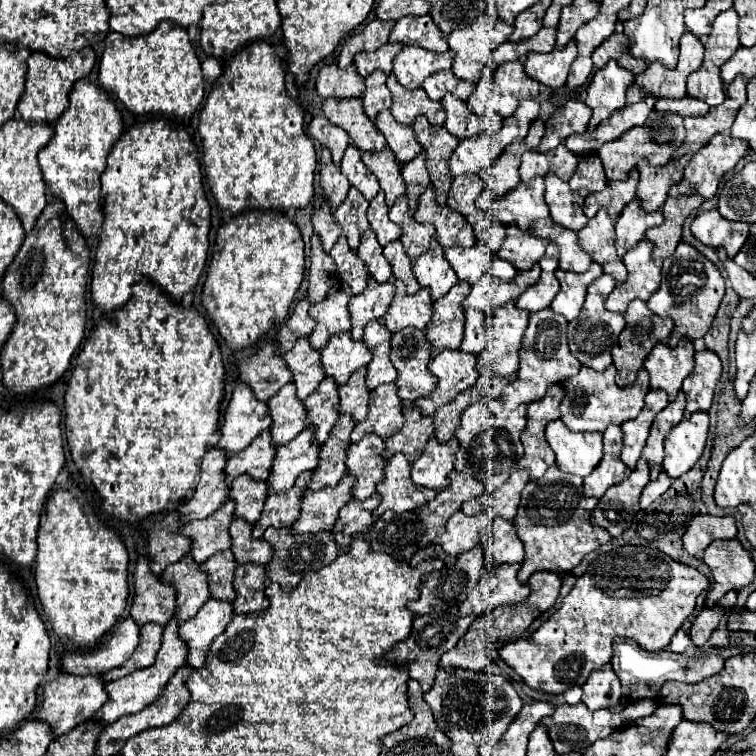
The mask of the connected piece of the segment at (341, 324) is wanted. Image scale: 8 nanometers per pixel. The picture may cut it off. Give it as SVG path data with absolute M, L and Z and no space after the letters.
M339 282L337 286L331 288L329 296L321 304L313 304L309 308L309 316L313 316L313 320L317 322L313 334L309 336L311 348L321 350L331 336L349 332L351 328L349 310L347 310L349 298L351 298L349 286L345 282Z

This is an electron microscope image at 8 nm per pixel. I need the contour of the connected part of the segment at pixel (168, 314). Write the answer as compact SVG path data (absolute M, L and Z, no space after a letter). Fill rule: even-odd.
M151 282L135 284L129 302L99 320L67 384L65 434L73 462L101 496L105 514L137 522L193 496L201 460L217 442L223 374L221 350L207 320L193 306L185 308Z

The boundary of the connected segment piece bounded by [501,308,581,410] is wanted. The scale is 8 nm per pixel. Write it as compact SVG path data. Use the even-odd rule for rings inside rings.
M545 308L541 312L529 314L529 326L525 330L521 350L519 350L519 372L513 382L509 382L503 388L501 402L513 410L519 404L529 404L533 400L539 400L549 384L557 384L569 376L575 376L581 368L581 362L569 352L567 348L567 320L563 316L557 316L551 308Z

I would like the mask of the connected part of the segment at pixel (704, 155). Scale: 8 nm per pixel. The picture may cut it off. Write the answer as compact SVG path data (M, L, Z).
M717 134L693 154L685 166L685 178L699 196L709 200L717 194L719 180L737 166L747 150L745 140L731 138L729 134Z

